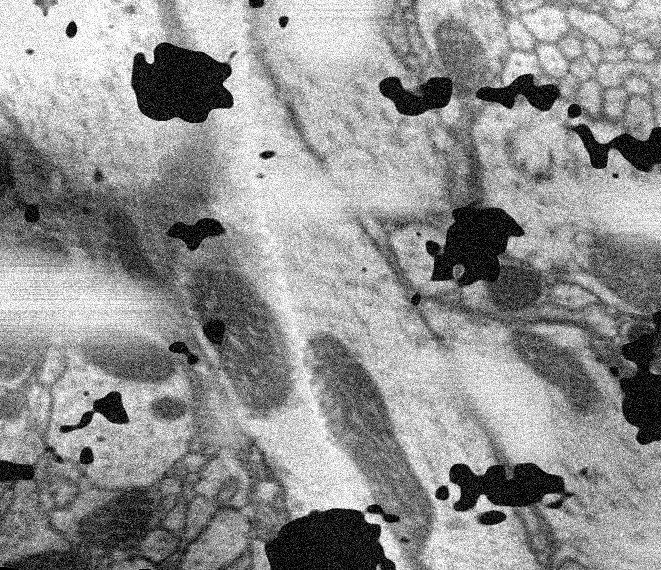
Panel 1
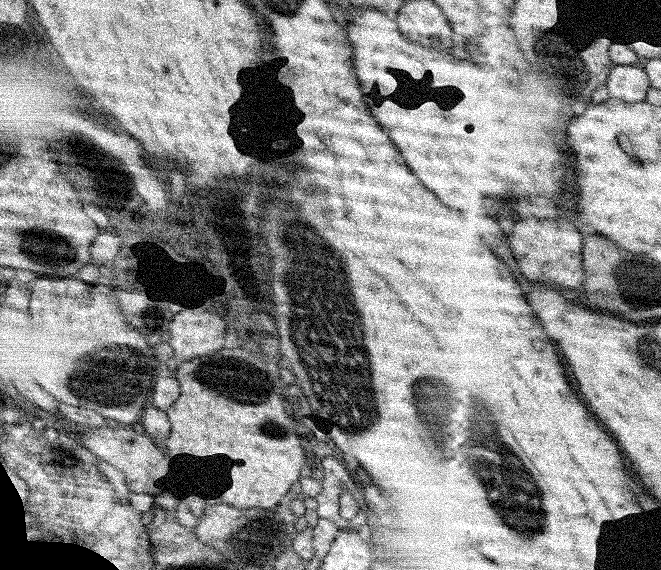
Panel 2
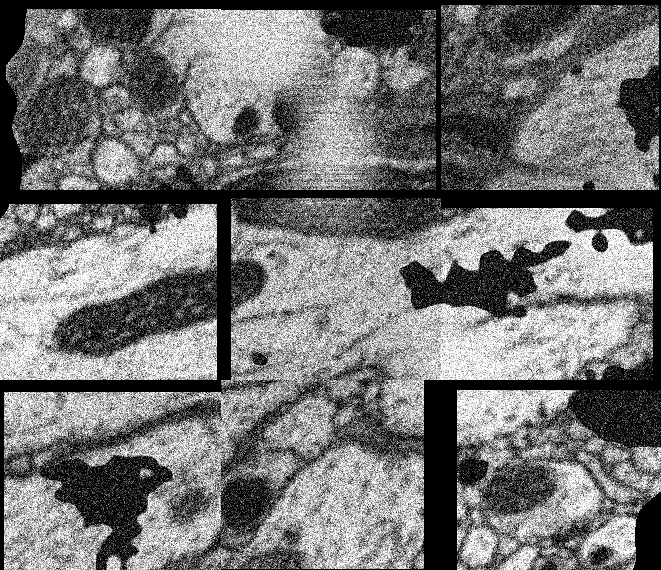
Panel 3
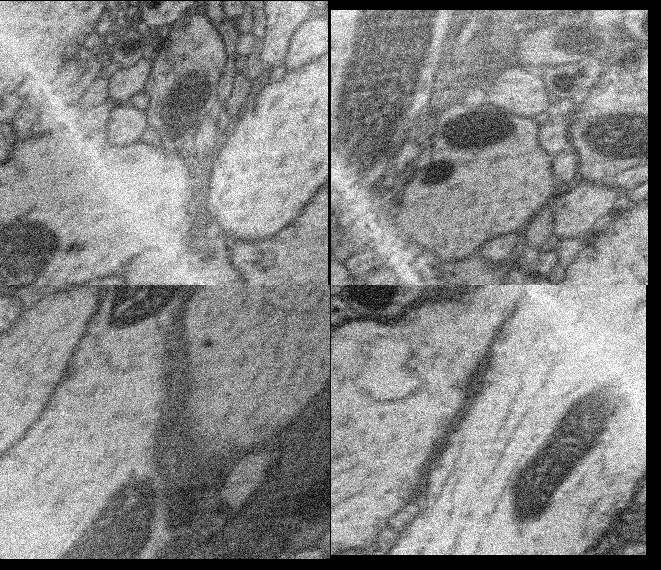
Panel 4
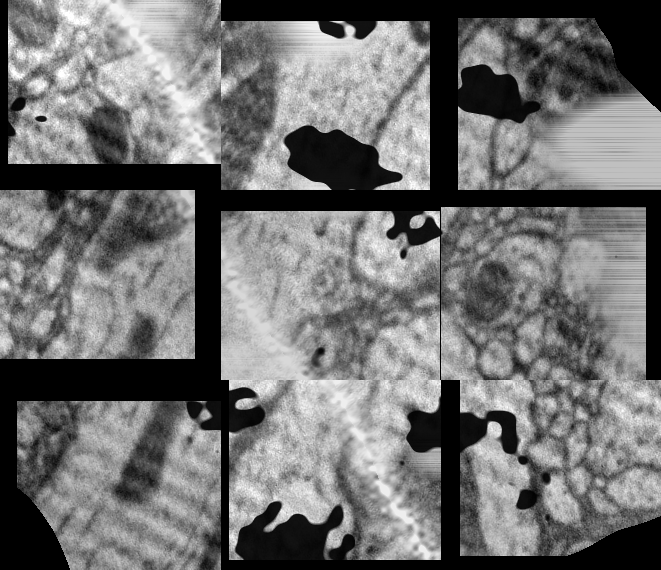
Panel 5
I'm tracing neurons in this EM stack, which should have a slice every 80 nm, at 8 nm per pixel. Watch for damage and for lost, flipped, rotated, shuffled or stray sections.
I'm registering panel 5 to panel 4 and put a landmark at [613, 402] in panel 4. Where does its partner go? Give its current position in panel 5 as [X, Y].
[141, 322]

